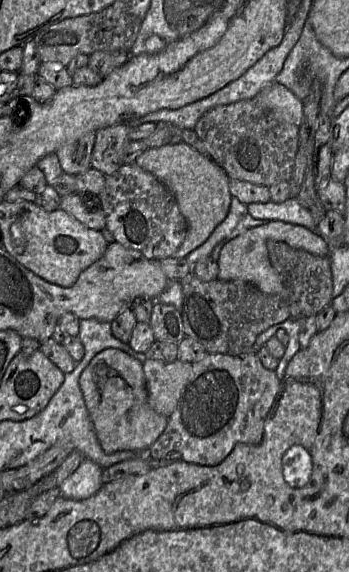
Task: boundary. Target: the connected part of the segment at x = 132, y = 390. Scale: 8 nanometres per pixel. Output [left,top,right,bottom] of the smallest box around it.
[79,348,168,453]

